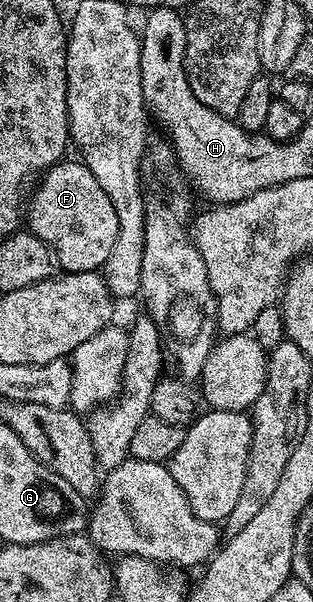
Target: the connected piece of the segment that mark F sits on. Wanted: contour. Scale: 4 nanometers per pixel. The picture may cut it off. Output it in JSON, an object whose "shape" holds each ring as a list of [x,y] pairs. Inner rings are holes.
{"shape":[[[63,159],[46,170],[42,186],[31,201],[29,198],[24,221],[29,232],[56,251],[65,272],[93,273],[101,270],[112,251],[112,243],[116,243],[116,207],[112,207],[112,199],[104,195],[104,187],[96,183],[96,175],[92,175],[88,166],[81,160],[70,160]]]}

